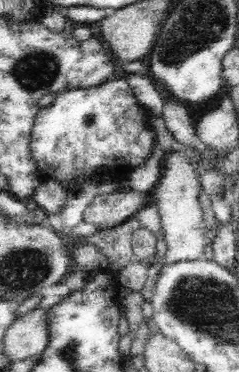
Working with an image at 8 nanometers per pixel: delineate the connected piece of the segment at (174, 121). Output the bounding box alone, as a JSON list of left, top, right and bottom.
[161,89,211,155]

